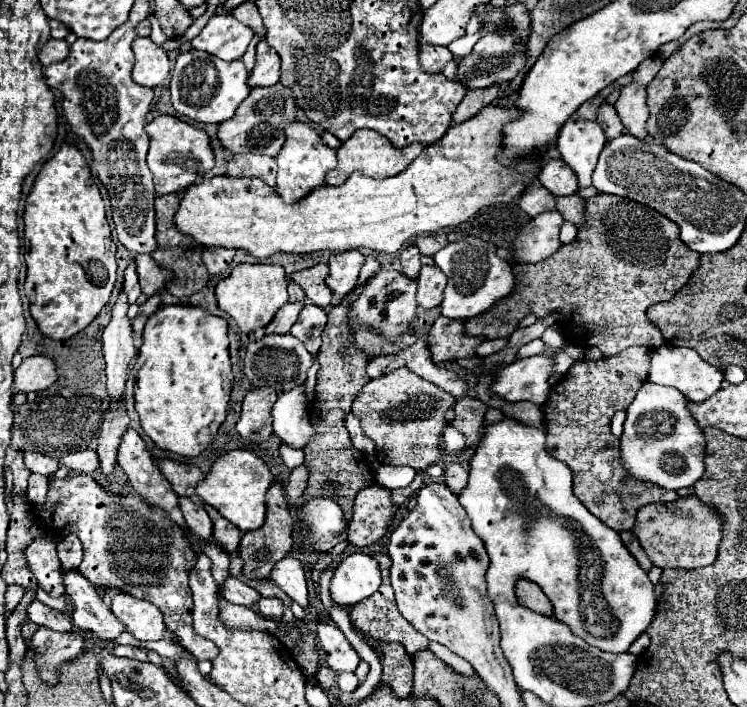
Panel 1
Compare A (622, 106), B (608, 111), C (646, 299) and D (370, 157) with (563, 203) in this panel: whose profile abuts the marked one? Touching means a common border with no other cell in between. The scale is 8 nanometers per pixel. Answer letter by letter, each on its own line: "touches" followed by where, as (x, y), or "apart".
A: apart
B: apart
C: touches (585, 215)
D: apart

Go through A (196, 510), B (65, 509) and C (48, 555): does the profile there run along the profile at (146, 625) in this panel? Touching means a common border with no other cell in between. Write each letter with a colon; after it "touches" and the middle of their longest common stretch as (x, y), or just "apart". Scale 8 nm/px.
A: apart
B: touches (149, 601)
C: apart

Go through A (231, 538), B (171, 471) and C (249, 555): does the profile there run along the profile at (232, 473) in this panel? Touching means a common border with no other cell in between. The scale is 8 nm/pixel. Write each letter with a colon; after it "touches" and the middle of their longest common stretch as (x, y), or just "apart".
A: touches (223, 516)
B: touches (197, 484)
C: touches (265, 510)

